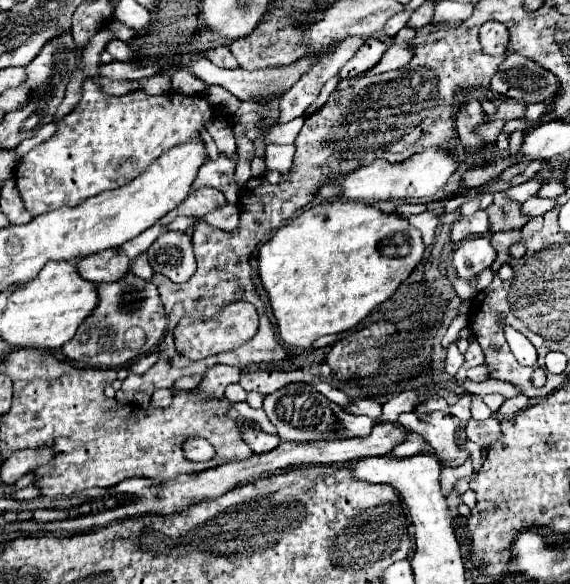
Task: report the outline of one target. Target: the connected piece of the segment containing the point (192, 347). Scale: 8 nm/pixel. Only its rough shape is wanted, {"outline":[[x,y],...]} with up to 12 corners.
{"outline":[[232,303],[208,321],[182,319],[176,349],[202,359],[252,339],[258,313]]}

